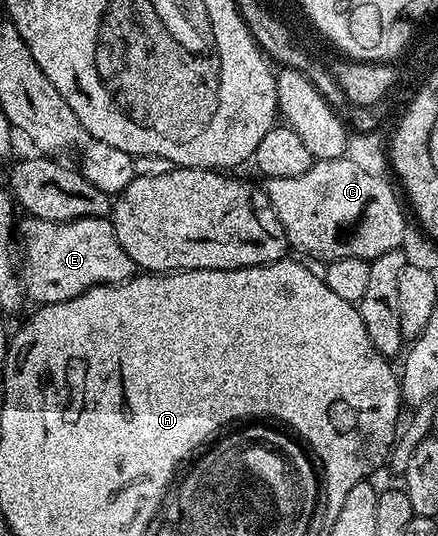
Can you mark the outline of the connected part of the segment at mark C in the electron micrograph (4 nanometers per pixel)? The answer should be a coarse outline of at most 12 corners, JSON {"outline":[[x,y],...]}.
{"outline":[[344,157],[264,184],[295,252],[372,260],[407,226]]}

